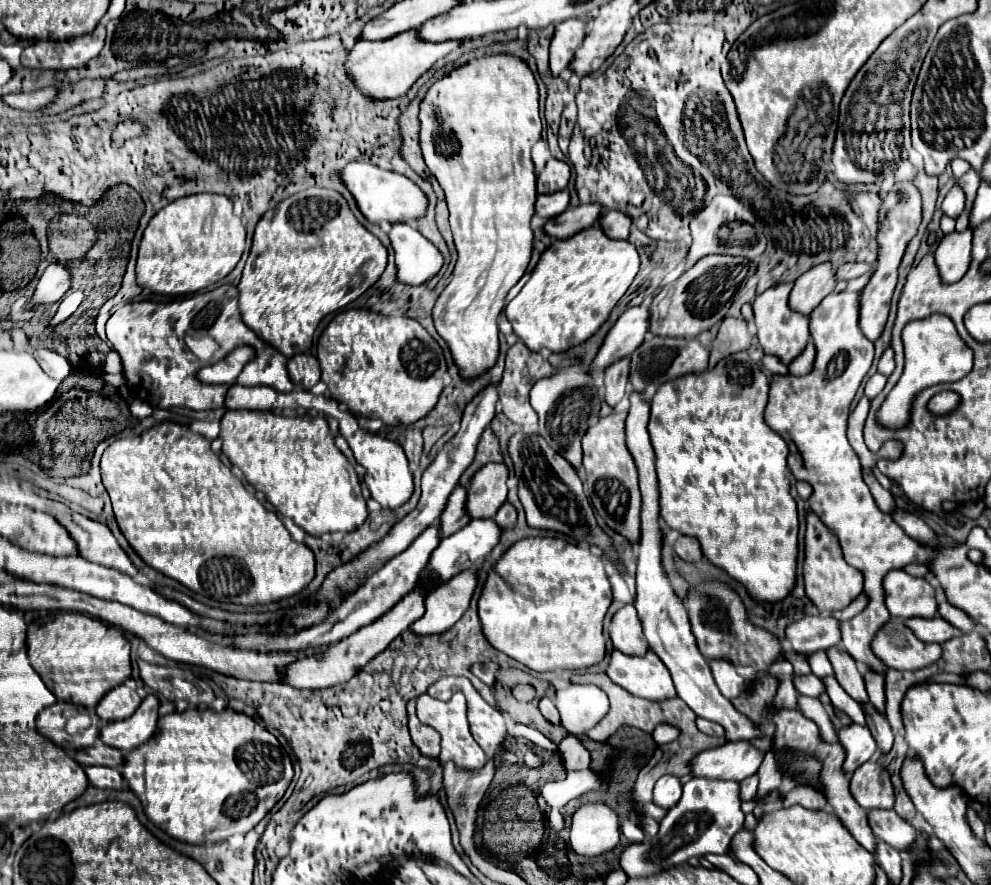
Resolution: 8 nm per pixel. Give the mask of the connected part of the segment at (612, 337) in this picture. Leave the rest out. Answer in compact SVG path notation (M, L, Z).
M632 307L620 315L614 327L608 331L598 355L590 365L590 373L594 369L606 369L610 363L628 357L648 333L648 307Z

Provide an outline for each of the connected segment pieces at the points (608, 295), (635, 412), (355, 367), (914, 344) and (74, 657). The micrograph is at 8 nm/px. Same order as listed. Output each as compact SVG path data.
M592 225L592 227L576 233L572 239L554 241L552 247L548 251L544 251L536 269L530 273L530 279L526 281L526 285L506 305L506 317L508 317L514 333L522 339L522 343L530 351L548 349L552 353L564 353L564 351L588 341L602 327L602 323L608 319L612 307L626 293L632 279L636 277L638 265L640 265L640 259L638 259L636 247L630 241L610 239L602 233L600 227Z
M638 393L630 395L630 411L626 419L626 443L632 451L632 457L636 459L638 475L640 475L640 491L642 491L642 539L638 547L638 573L636 573L636 585L638 585L638 599L636 599L636 611L642 621L644 637L650 645L650 649L662 659L662 663L668 667L678 697L702 719L714 721L724 727L726 741L752 741L760 739L762 731L760 727L750 721L746 715L734 709L734 705L718 691L714 677L710 673L708 661L698 651L696 637L690 629L690 619L680 603L676 599L668 579L664 579L664 569L660 567L660 507L658 507L658 479L654 469L654 449L650 445L648 437L648 417L650 417L650 405L640 401Z
M348 309L338 313L318 339L318 361L322 367L322 381L336 401L344 403L348 411L356 415L382 419L386 425L412 425L426 417L438 403L444 389L442 377L448 371L440 345L418 321L404 315L384 317L370 309Z
M934 313L926 319L908 323L902 331L902 343L904 343L904 355L906 355L904 373L896 383L896 387L888 393L886 401L878 411L878 421L886 427L900 427L908 421L910 401L918 391L940 383L940 379L958 381L966 377L966 373L972 369L972 349L962 341L954 323L946 315Z
M60 611L36 619L28 627L28 651L32 667L40 671L46 687L50 687L58 699L86 709L94 709L110 689L132 677L130 643L124 631L84 613Z

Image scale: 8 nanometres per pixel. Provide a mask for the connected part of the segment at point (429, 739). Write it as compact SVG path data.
M408 701L408 715L410 715L410 735L412 741L424 755L438 757L440 755L440 733L430 725L424 725L416 717L416 701Z

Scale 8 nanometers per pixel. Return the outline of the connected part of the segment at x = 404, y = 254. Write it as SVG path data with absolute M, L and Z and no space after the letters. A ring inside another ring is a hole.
M394 223L388 237L396 253L400 281L418 285L440 271L442 267L440 251L408 223Z

